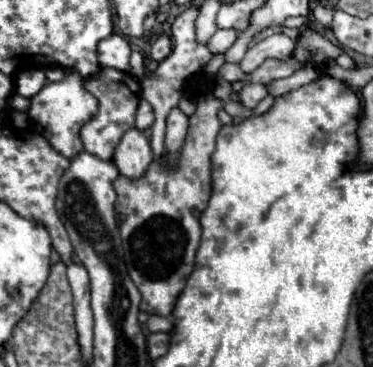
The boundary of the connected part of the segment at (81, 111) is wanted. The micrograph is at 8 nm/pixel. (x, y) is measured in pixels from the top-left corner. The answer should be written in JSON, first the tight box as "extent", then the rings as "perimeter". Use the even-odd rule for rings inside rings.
{"extent":[28,72,97,160],"perimeter":[[[67,72],[69,73],[65,74],[63,80],[47,82],[40,92],[30,99],[28,114],[31,121],[39,126],[35,128],[35,132],[42,134],[61,156],[71,160],[83,150],[79,130],[85,124],[85,120],[89,120],[97,112],[97,100],[89,96],[89,92],[85,92],[81,74]]]}

